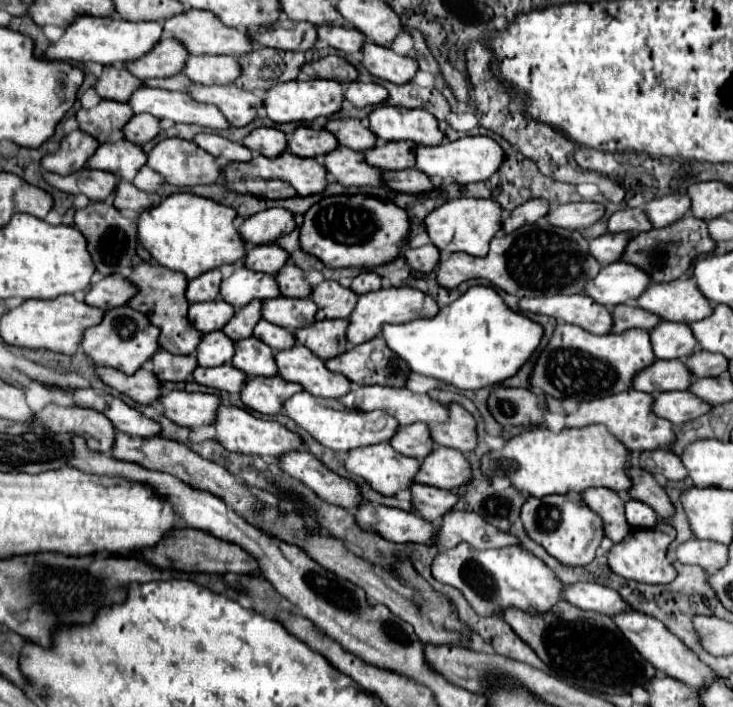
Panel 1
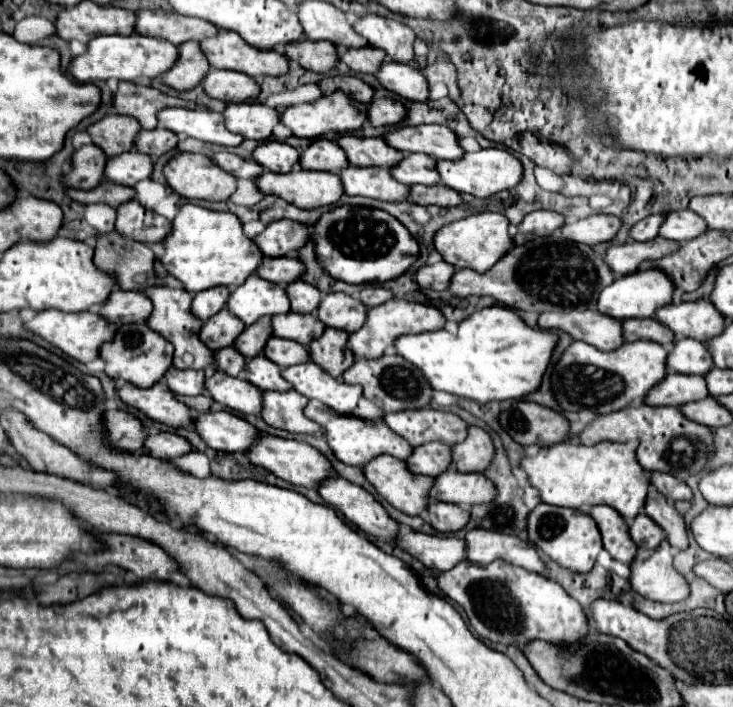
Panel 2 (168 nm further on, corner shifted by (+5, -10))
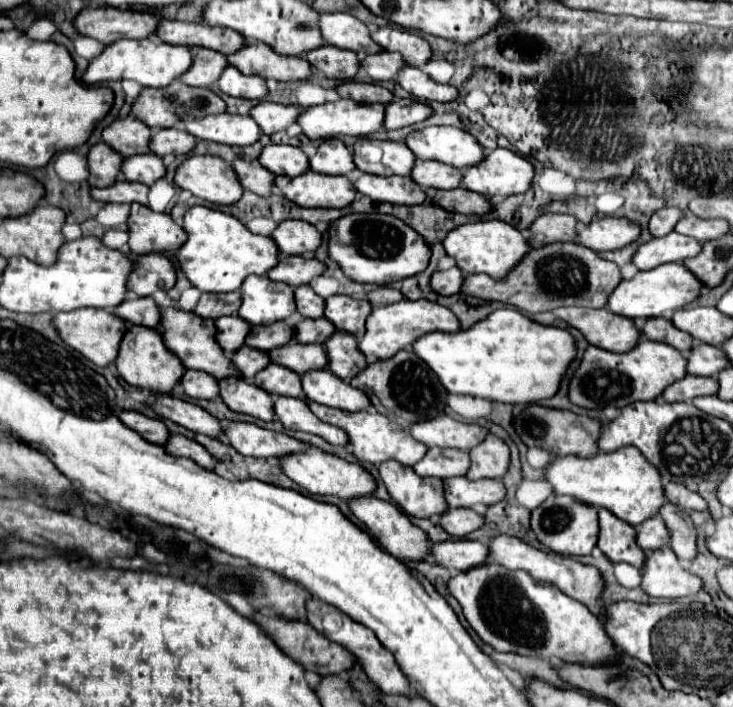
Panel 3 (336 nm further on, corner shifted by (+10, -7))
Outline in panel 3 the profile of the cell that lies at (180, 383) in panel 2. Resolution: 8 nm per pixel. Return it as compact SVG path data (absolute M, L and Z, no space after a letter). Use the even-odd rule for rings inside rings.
M193 369L185 371L181 379L181 387L193 399L217 399L219 397L217 379L213 379L205 371L193 371Z

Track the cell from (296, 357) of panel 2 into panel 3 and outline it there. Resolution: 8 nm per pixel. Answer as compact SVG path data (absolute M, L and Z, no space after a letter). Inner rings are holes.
M291 341L287 347L271 351L271 359L287 369L293 369L299 375L303 375L305 371L325 369L329 361L325 359L325 349L321 345L301 345L297 341Z

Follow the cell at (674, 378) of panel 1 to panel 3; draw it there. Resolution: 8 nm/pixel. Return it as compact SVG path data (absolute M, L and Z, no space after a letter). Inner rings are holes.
M687 375L681 381L671 383L663 391L663 399L669 403L677 401L693 401L695 397L701 395L715 395L717 393L717 379L715 377L697 377L697 375Z

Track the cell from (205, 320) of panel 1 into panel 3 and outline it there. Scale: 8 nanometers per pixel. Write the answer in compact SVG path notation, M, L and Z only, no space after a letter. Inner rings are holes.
M237 315L221 317L215 321L215 325L217 325L217 343L223 347L225 355L233 355L233 351L241 349L245 345L245 335L249 335L251 331L251 325Z

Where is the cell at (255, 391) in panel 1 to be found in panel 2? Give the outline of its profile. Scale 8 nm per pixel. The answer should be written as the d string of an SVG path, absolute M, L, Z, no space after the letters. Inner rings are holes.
M296 390L288 392L262 392L262 420L268 426L282 428L286 432L302 432L302 434L318 434L322 432L318 424L308 420L302 410L308 400Z

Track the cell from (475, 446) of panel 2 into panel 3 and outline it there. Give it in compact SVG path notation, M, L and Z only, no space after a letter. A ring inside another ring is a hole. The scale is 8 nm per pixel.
M489 433L485 443L477 445L469 451L471 469L467 473L469 479L503 479L509 469L509 447L503 439Z

